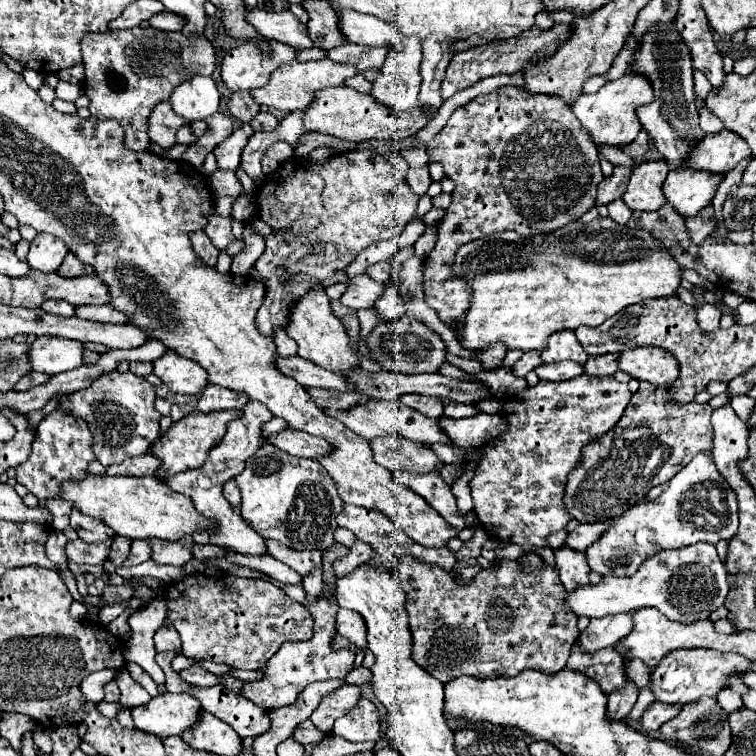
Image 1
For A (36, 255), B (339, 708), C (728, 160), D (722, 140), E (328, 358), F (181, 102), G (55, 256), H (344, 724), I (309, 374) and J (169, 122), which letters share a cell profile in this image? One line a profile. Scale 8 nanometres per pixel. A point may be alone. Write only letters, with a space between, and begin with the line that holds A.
A G
B
C D
E
F
H
I
J

